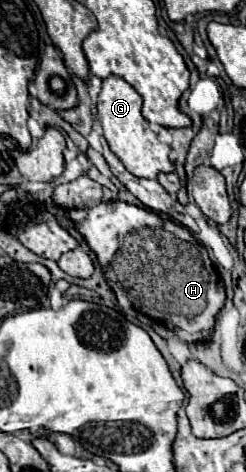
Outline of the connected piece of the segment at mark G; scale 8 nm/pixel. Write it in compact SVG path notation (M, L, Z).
M107 77L103 81L99 99L97 99L97 119L103 127L103 137L109 143L111 151L121 159L125 169L135 177L155 179L157 173L171 173L173 163L169 161L169 145L163 145L157 135L149 129L149 123L141 115L141 95L121 77Z

